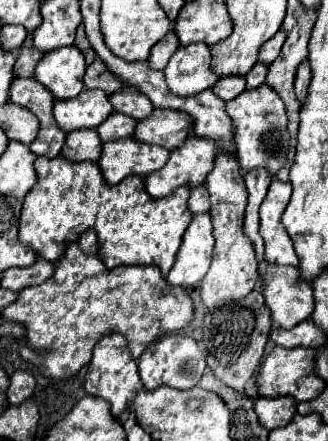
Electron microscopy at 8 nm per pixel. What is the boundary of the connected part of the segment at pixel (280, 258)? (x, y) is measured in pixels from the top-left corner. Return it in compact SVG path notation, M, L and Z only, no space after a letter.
M274 178L260 206L260 236L264 238L266 246L264 256L270 264L298 266L298 256L294 254L292 240L284 230L284 226L280 224L280 216L290 202L290 194L292 194L292 184Z

